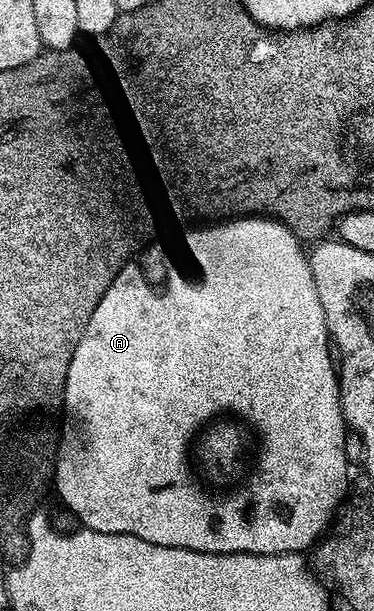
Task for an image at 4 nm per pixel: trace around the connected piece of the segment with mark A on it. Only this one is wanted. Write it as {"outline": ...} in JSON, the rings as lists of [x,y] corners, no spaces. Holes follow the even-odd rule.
{"outline":[[[233,216],[225,225],[217,229],[201,230],[192,233],[187,238],[187,252],[183,256],[179,269],[172,273],[171,280],[168,284],[168,290],[161,293],[154,293],[145,288],[144,283],[138,280],[134,273],[129,270],[126,275],[122,275],[119,283],[116,283],[113,292],[116,297],[123,296],[124,287],[129,285],[131,288],[128,293],[128,301],[124,310],[120,314],[112,315],[104,314],[103,306],[94,307],[94,315],[90,315],[90,323],[84,326],[84,334],[78,343],[78,347],[74,351],[74,359],[70,363],[70,371],[66,379],[66,387],[64,388],[64,408],[66,414],[66,428],[62,433],[62,440],[58,445],[58,456],[56,458],[56,467],[54,470],[55,488],[60,488],[60,497],[64,500],[64,505],[80,520],[79,524],[86,529],[94,531],[102,531],[103,533],[133,533],[135,537],[146,539],[155,545],[162,547],[178,547],[179,549],[189,549],[190,551],[198,551],[199,553],[253,553],[254,555],[282,555],[283,553],[299,553],[303,554],[304,549],[311,550],[325,536],[326,530],[329,528],[330,522],[337,516],[338,510],[341,508],[342,502],[345,500],[348,489],[348,437],[346,432],[346,422],[344,420],[344,412],[340,406],[340,379],[338,376],[337,366],[334,364],[334,353],[330,348],[330,338],[328,336],[328,324],[326,323],[326,315],[322,311],[322,299],[318,299],[318,287],[314,281],[312,274],[312,262],[309,254],[304,253],[305,246],[299,237],[292,230],[286,231],[280,228],[280,225],[268,224],[268,221],[242,221],[237,216]],[[229,409],[232,413],[237,413],[244,421],[249,421],[254,428],[260,432],[260,454],[256,457],[256,482],[253,485],[244,485],[237,493],[228,493],[225,497],[215,497],[212,493],[200,489],[196,492],[190,489],[196,489],[205,481],[212,489],[224,489],[227,485],[232,485],[240,477],[240,472],[244,469],[244,429],[236,421],[216,421],[204,434],[200,437],[200,442],[196,445],[196,469],[190,462],[186,461],[188,457],[188,444],[196,437],[196,432],[207,423],[211,417],[216,417],[219,413],[224,413]]]}

